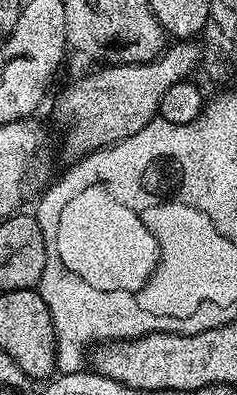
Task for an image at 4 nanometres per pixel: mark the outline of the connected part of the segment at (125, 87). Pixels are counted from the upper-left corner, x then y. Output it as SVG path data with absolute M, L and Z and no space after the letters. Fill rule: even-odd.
M176 41L172 44L165 46L164 50L160 52L160 56L157 59L151 59L148 63L118 63L115 65L104 65L101 71L92 71L89 75L81 77L77 83L72 83L64 92L60 95L60 115L65 119L66 122L72 123L69 127L68 132L64 135L64 151L72 158L72 161L79 161L84 158L85 155L91 155L94 151L100 151L103 147L113 147L118 141L122 141L126 137L134 137L134 133L138 133L138 129L142 129L152 119L157 118L160 102L162 101L163 95L166 93L166 89L170 89L170 85L174 85L180 79L187 79L193 73L192 70L199 68L202 63L202 51L199 46L195 47L195 42L192 41Z

